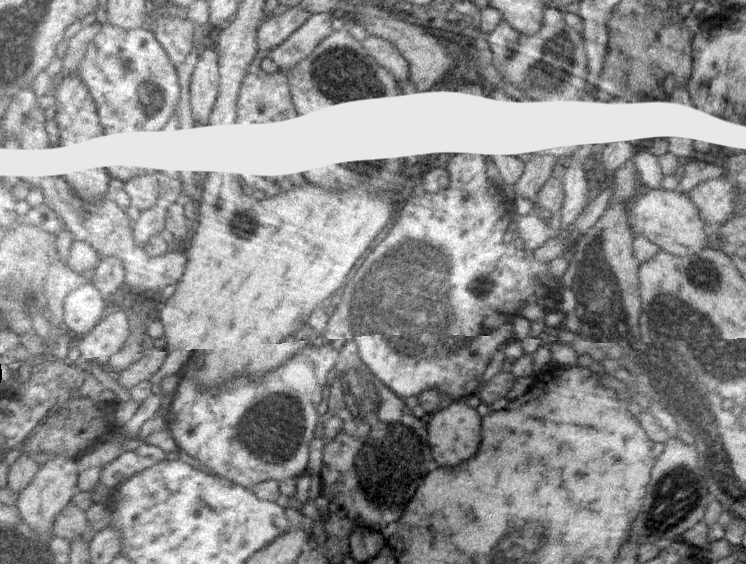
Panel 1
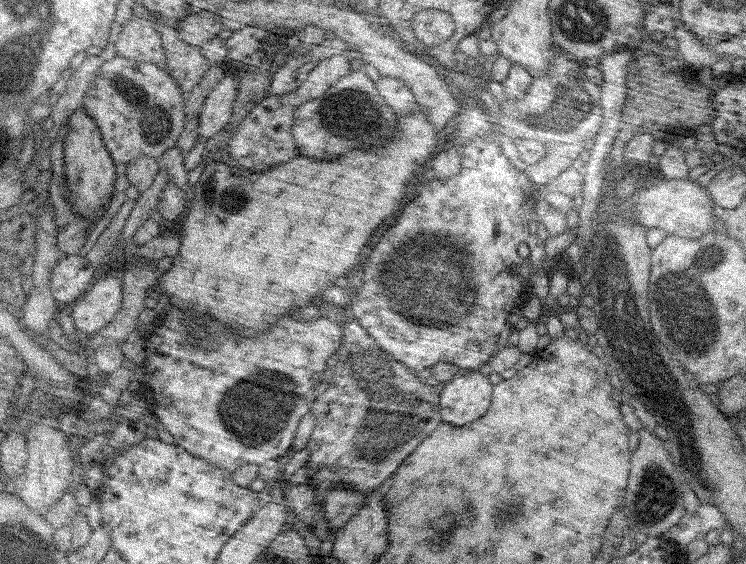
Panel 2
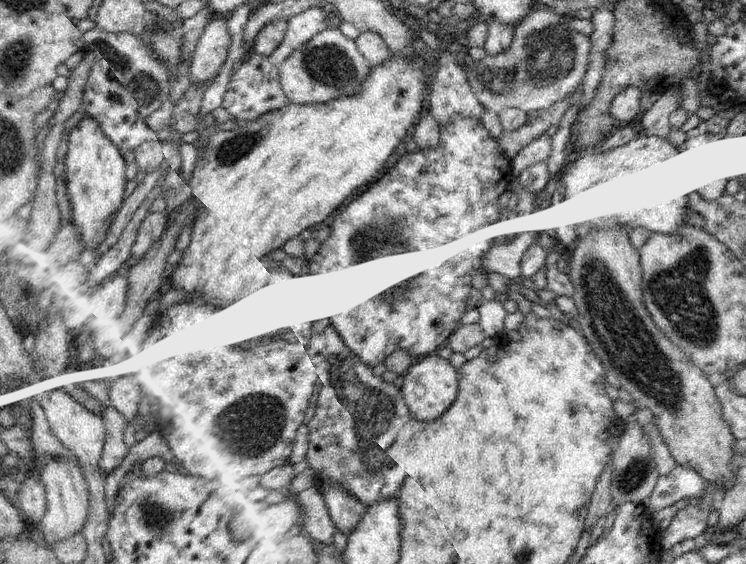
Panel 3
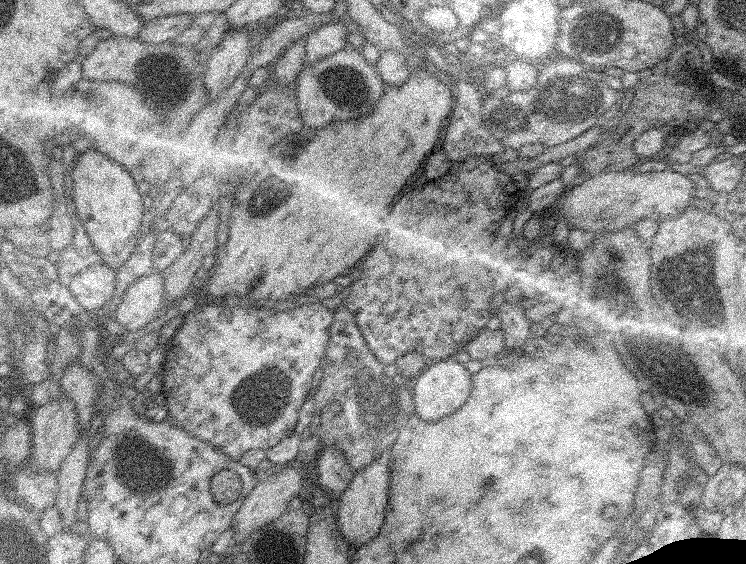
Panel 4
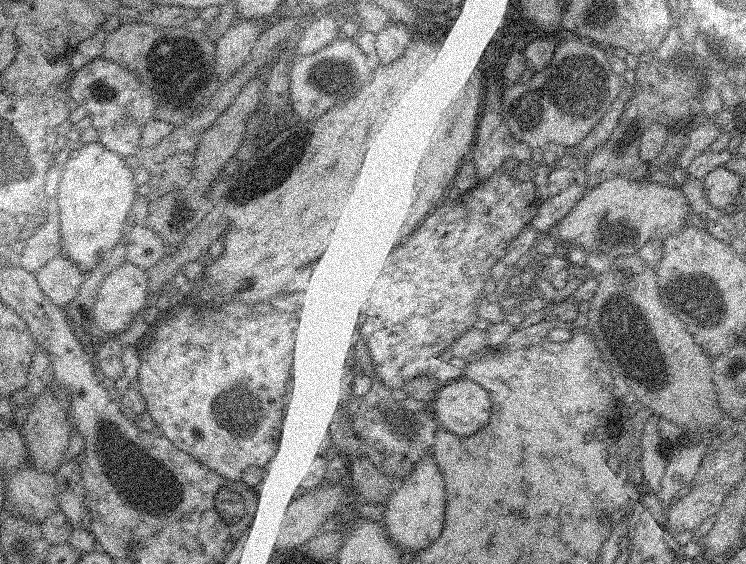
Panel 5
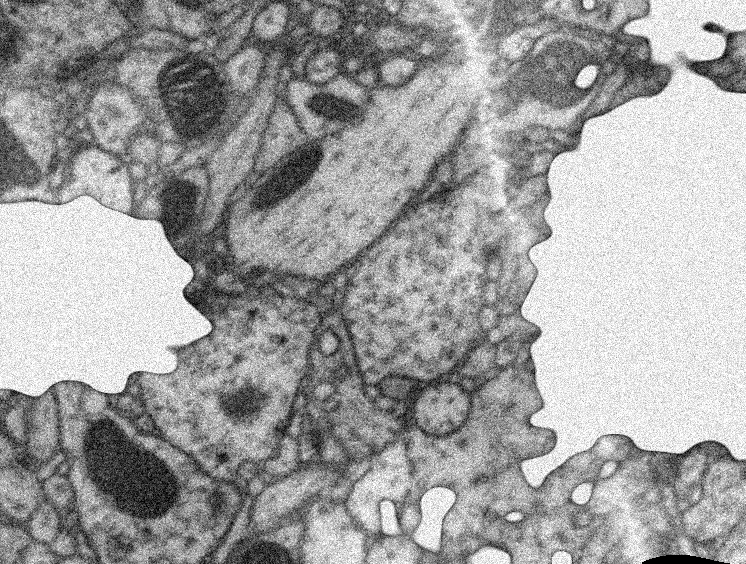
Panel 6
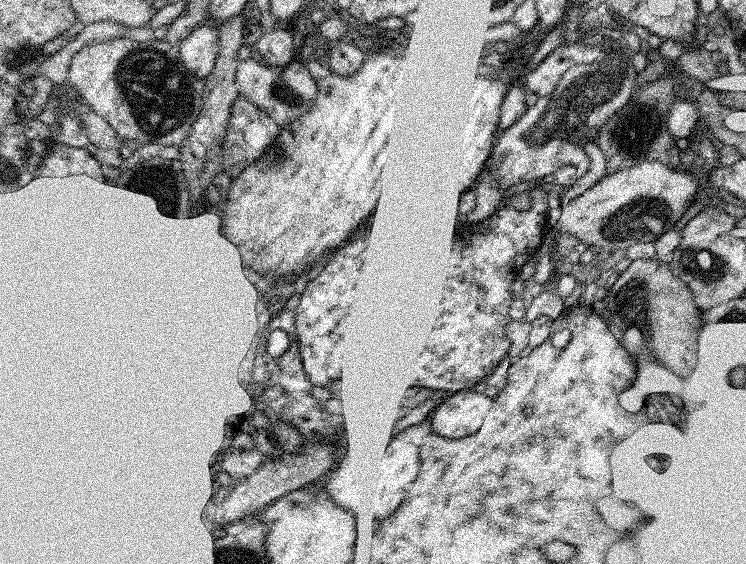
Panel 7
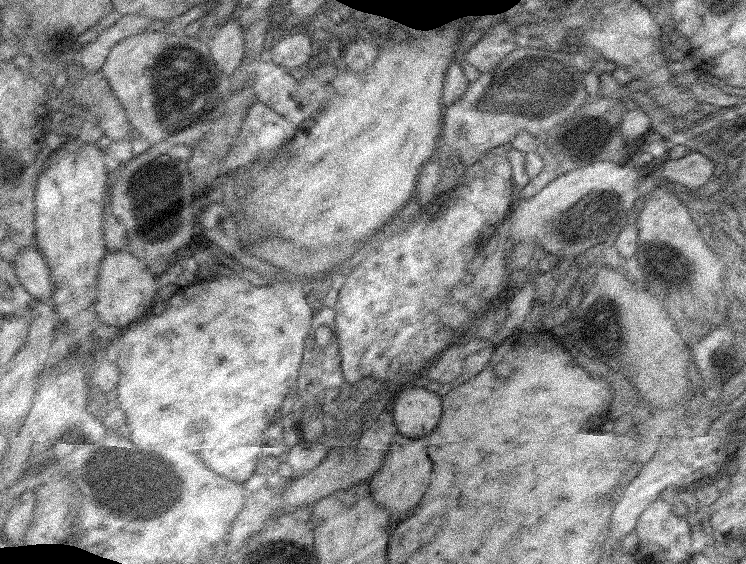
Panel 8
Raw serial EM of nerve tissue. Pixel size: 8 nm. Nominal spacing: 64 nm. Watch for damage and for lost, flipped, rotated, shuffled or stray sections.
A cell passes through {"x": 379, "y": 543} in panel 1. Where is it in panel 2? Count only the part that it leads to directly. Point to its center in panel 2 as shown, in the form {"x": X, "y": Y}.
{"x": 342, "y": 505}

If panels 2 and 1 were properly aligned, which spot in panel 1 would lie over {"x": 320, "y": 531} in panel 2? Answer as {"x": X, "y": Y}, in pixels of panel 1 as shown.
{"x": 342, "y": 556}

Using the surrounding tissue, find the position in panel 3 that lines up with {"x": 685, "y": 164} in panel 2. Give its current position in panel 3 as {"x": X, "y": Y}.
{"x": 668, "y": 120}

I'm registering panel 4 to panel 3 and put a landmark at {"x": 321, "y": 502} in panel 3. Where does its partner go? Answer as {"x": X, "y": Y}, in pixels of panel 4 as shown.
{"x": 319, "y": 478}

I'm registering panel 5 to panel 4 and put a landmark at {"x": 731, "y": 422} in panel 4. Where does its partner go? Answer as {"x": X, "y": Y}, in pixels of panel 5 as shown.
{"x": 697, "y": 413}

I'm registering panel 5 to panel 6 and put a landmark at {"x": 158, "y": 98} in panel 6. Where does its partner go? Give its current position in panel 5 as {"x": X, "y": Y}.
{"x": 147, "y": 77}

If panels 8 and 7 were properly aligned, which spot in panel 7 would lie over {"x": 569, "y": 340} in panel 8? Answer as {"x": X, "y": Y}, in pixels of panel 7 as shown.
{"x": 605, "y": 312}

